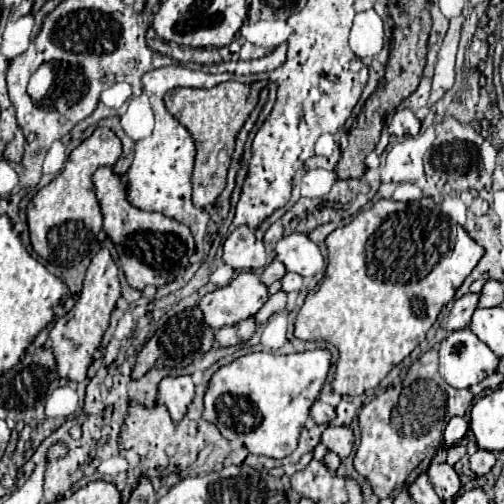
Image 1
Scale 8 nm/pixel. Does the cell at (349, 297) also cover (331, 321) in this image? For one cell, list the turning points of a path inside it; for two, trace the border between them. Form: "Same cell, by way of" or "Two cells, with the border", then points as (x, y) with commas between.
Same cell, by way of (335, 307)

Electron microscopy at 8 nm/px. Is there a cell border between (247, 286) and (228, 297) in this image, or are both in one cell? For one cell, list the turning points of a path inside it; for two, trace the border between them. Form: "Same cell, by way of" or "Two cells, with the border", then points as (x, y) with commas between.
Same cell, by way of (239, 297)

